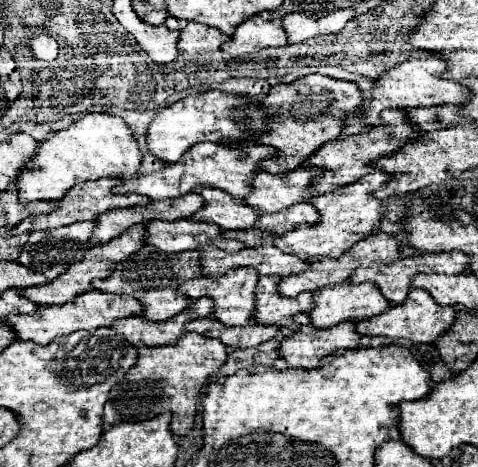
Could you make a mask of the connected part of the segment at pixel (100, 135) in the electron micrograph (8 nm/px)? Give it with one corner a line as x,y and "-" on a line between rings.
86,114
68,130
50,134
40,144
32,168
20,172
16,186
22,202
60,200
74,184
84,180
96,180
100,176
130,178
138,172
140,162
142,152
138,148
138,140
122,118
110,114

